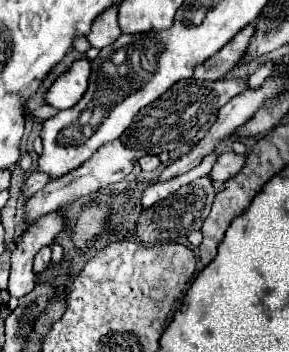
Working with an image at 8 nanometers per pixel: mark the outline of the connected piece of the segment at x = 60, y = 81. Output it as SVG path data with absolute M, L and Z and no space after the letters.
M86 58L76 60L64 74L60 74L52 82L50 90L44 96L46 104L56 110L72 108L82 98L88 86L88 76L90 76L90 62Z

